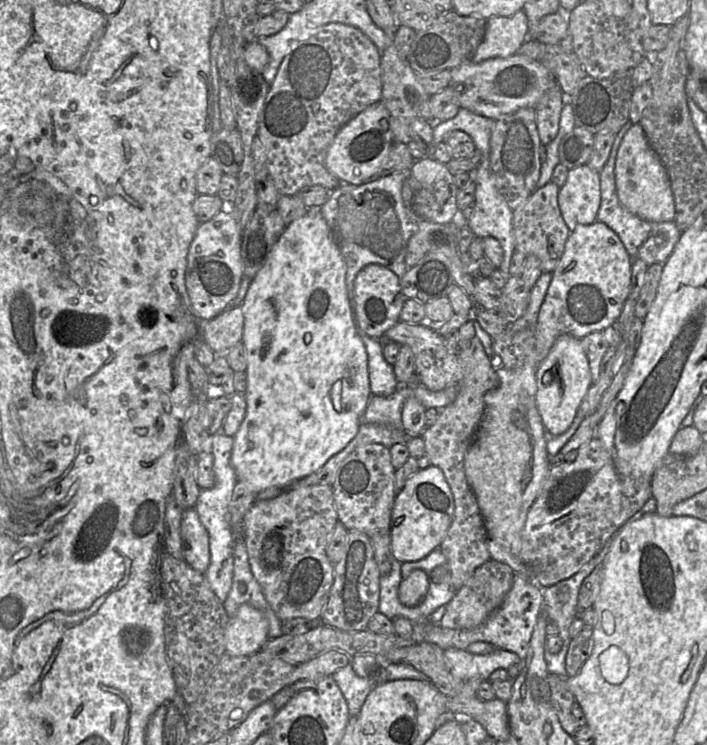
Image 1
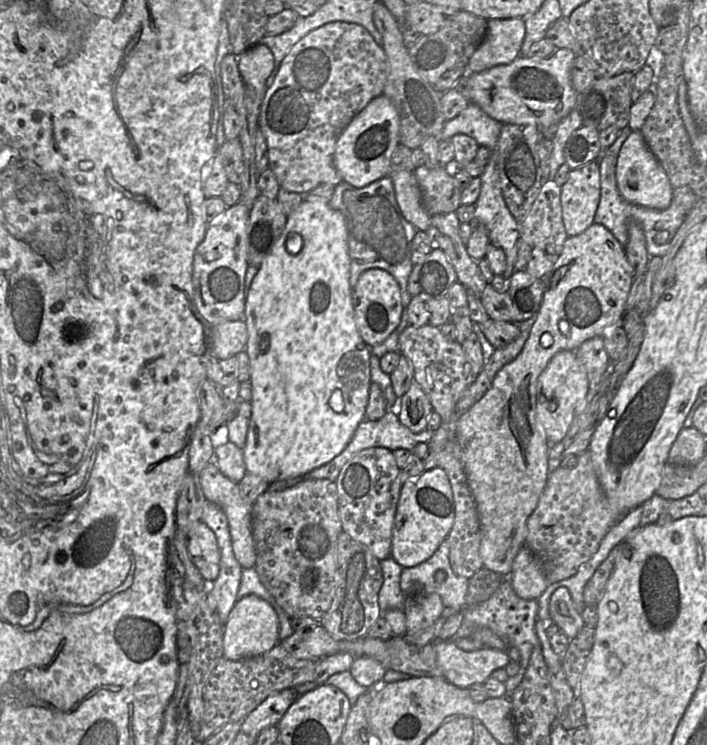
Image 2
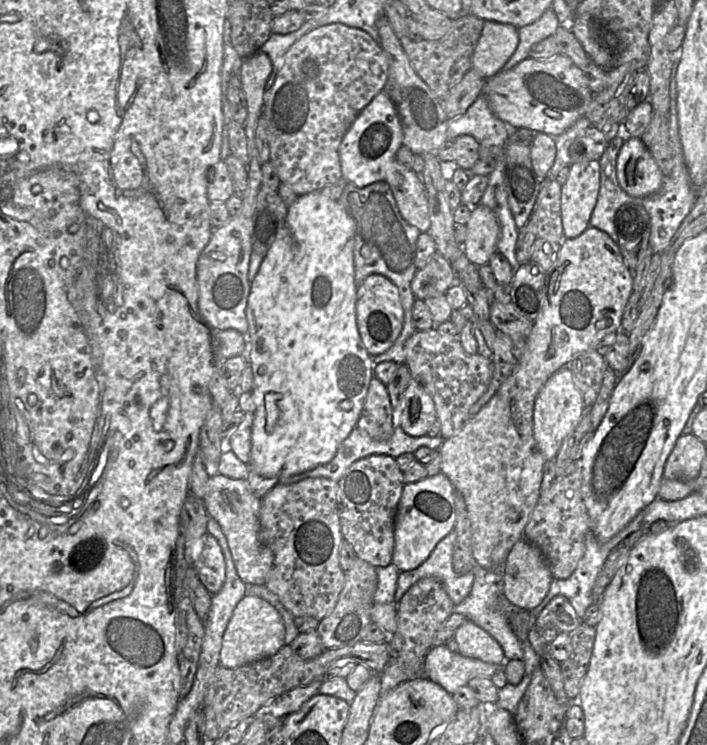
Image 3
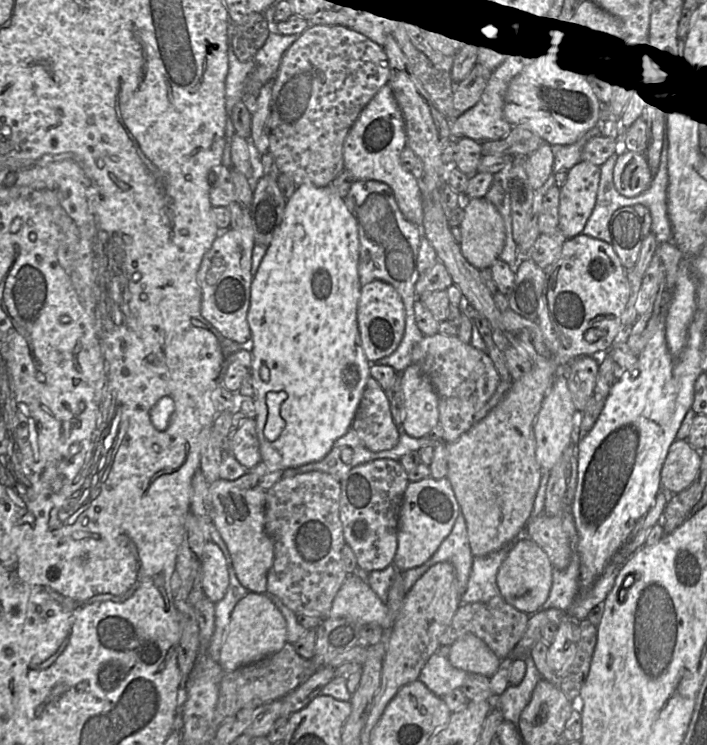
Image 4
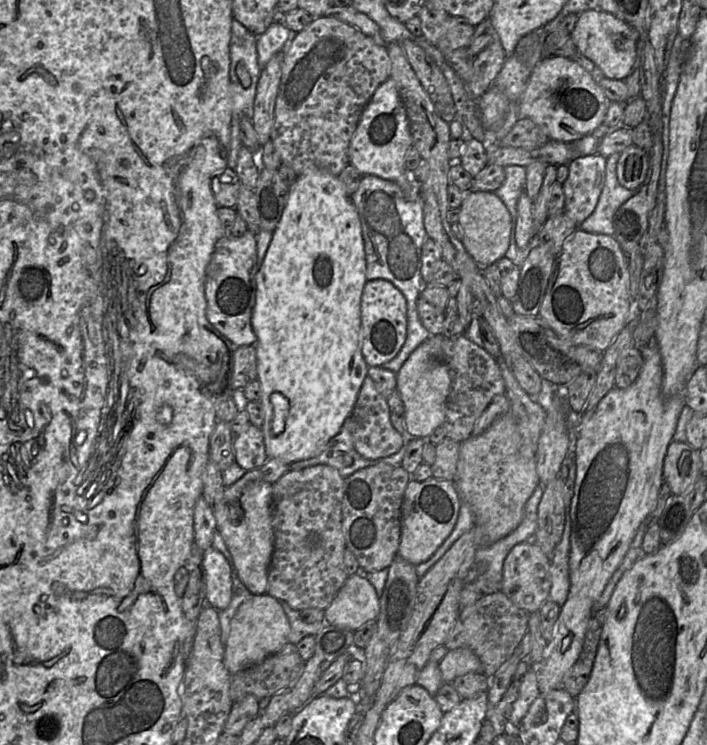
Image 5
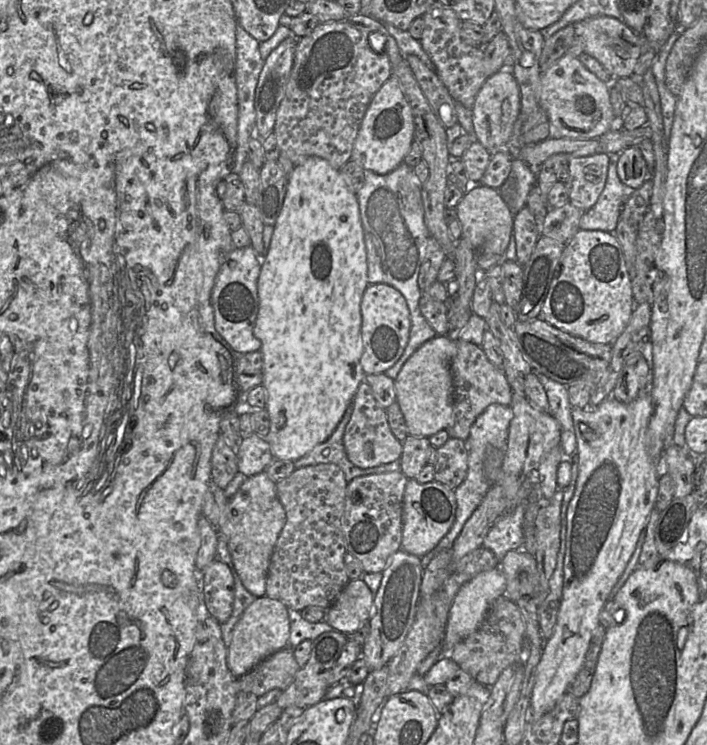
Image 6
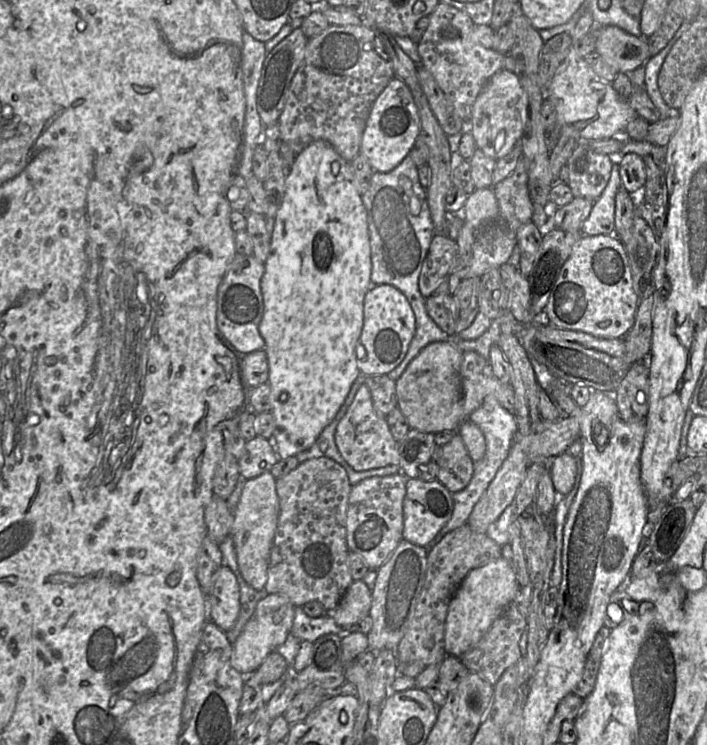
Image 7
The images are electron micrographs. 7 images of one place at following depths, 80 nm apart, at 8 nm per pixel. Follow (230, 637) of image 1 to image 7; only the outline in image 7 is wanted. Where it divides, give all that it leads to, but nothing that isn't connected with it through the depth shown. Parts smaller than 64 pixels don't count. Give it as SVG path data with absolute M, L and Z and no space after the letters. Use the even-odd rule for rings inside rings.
M283 593L266 594L256 605L255 611L244 625L232 645L231 665L243 676L252 674L263 660L282 645L293 624L295 606Z

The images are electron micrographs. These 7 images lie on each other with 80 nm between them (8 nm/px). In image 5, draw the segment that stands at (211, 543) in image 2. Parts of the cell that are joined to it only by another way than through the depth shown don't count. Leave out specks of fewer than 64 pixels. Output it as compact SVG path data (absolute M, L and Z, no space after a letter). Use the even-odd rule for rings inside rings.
M214 547L202 554L202 574L206 604L218 611L224 610L232 596L231 571L226 558Z

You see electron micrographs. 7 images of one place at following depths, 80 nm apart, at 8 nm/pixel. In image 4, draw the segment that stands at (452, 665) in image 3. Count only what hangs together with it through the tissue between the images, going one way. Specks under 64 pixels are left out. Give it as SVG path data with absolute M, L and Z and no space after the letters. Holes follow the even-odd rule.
M434 653L421 669L418 679L434 694L443 697L460 688L469 673L451 665L448 658Z

